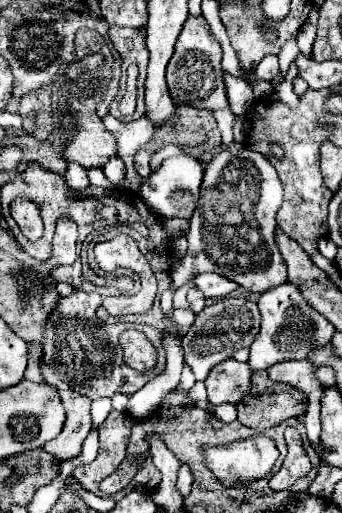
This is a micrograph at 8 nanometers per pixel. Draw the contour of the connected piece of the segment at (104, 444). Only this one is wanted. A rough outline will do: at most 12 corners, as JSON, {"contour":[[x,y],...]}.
{"contour":[[111,412],[99,426],[99,456],[73,478],[99,494],[99,482],[127,456],[133,420]]}

